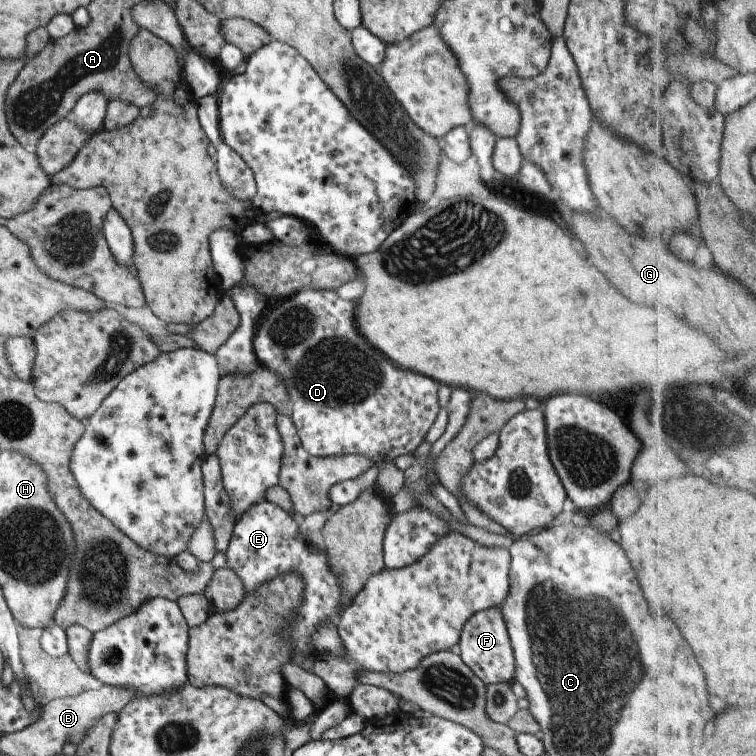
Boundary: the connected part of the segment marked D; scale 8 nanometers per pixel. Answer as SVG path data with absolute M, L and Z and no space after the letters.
M301 289L291 296L284 298L277 304L266 309L267 316L261 322L257 334L252 338L253 354L259 362L259 366L272 370L282 378L285 383L290 402L290 419L296 428L296 435L299 437L302 447L314 457L340 457L354 454L370 458L374 463L393 460L397 456L413 452L423 442L426 432L438 413L437 388L439 383L432 378L423 376L413 371L395 366L383 353L380 353L374 346L370 345L361 334L357 334L353 320L353 302L343 300L337 296L333 289Z

